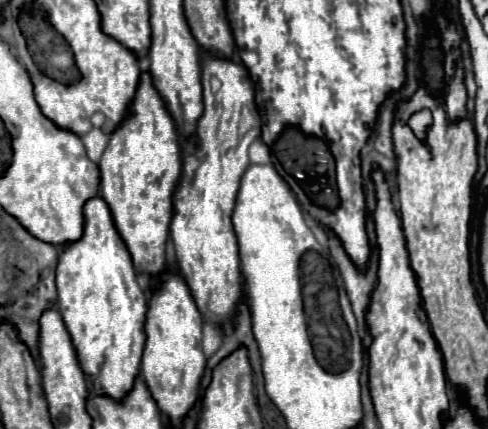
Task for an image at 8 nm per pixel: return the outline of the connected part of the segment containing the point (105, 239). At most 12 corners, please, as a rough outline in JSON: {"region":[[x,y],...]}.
{"region":[[107,202],[55,272],[83,372],[125,396],[147,298]]}

